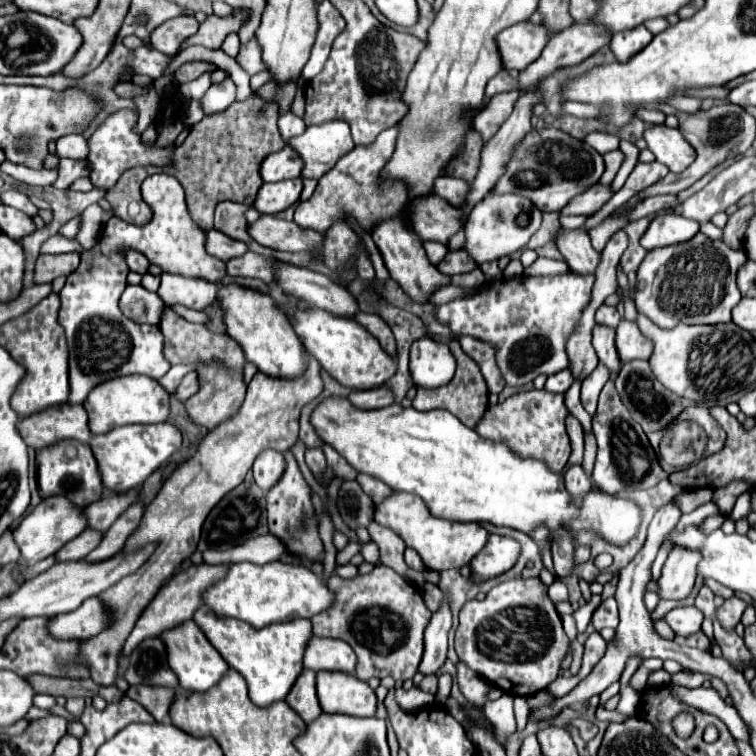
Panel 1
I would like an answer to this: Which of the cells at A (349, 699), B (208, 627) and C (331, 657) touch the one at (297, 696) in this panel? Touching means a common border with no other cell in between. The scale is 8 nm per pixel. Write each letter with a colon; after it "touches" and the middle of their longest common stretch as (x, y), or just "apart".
A: touches (316, 694)
B: touches (294, 684)
C: touches (310, 670)

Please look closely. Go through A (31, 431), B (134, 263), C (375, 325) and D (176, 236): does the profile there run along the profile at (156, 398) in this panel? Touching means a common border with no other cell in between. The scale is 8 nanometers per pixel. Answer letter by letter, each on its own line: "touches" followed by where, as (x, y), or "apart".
A: touches (88, 420)
B: apart
C: apart
D: touches (117, 378)

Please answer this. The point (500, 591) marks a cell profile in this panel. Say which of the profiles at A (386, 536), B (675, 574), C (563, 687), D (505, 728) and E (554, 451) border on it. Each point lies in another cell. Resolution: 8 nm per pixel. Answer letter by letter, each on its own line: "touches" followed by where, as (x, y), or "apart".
A: apart
B: apart
C: touches (552, 681)
D: touches (509, 694)
E: apart

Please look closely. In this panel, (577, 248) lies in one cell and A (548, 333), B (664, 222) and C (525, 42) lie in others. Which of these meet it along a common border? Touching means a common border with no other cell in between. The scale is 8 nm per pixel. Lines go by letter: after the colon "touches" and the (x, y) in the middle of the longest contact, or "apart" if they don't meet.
A: touches (581, 275)
B: apart
C: apart

